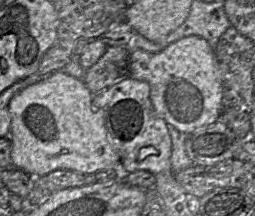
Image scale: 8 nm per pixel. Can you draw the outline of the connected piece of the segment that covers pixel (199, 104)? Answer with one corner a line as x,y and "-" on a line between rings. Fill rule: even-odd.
183,37
157,53
136,49
129,55
129,76
150,86
155,112
178,131
191,134
219,120
223,87
214,50
202,37

